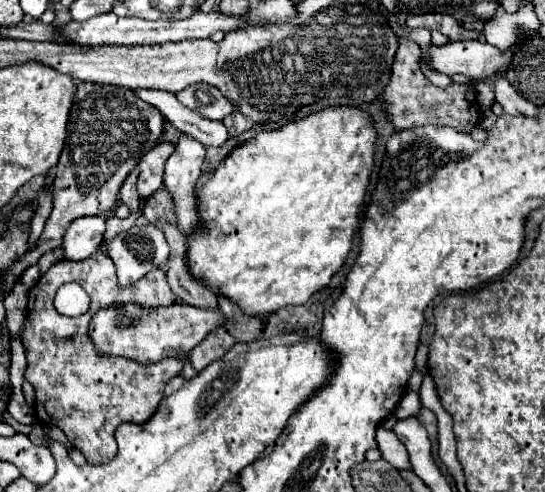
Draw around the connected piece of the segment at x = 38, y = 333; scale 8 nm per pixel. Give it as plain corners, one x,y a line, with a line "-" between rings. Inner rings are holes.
96,252
80,262
62,260
38,280
30,290
28,314
22,328
22,344
28,360
24,378
34,386
36,406
44,408
52,420
50,426
58,426
66,434
70,446
80,450
90,464
102,464
116,456
114,430
122,422
148,422
164,398
164,386
174,376
180,376
188,362
180,356
166,358
156,364
140,364
126,356
108,356
98,352
94,342
90,342
88,324
98,310
110,308
114,302
134,302
144,308
160,308
174,304
176,296
160,268
152,270
128,288
118,288
112,258
-
68,282
80,284
92,298
90,310
80,318
62,316
54,308
56,290

